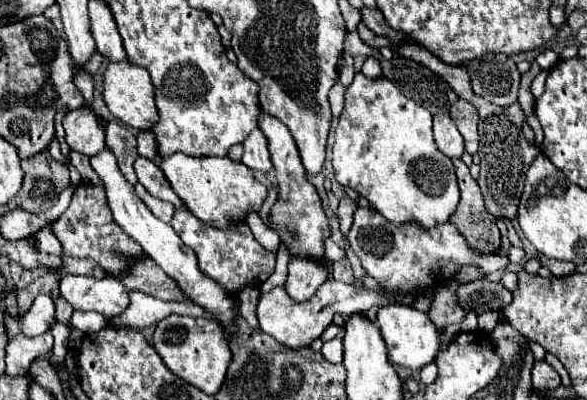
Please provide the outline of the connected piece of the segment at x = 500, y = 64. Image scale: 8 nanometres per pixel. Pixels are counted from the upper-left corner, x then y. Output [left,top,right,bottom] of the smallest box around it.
[462,52,520,106]

